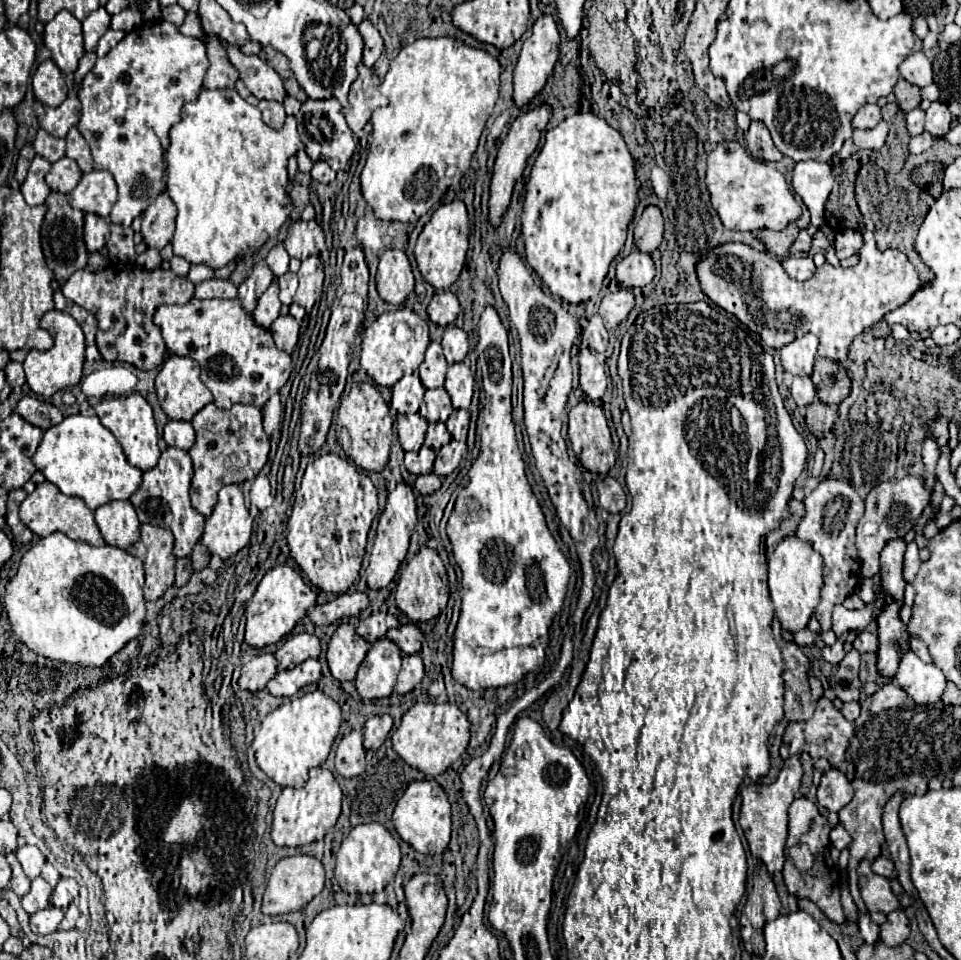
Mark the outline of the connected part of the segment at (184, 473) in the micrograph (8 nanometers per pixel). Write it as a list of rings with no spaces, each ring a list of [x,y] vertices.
[[[168,447],[162,451],[158,465],[154,469],[144,471],[142,485],[138,491],[130,497],[130,503],[134,505],[140,523],[150,523],[158,527],[170,527],[174,533],[174,555],[176,557],[188,557],[192,553],[192,547],[200,541],[202,531],[204,531],[204,517],[192,507],[190,503],[190,481],[192,481],[192,459],[188,451]]]

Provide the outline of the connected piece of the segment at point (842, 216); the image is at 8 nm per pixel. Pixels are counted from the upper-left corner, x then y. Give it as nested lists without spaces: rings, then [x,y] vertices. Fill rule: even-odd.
[[[860,152],[834,167],[836,183],[826,201],[826,225],[836,233],[844,229],[864,229],[864,219],[854,199],[856,173],[858,174],[862,166]]]

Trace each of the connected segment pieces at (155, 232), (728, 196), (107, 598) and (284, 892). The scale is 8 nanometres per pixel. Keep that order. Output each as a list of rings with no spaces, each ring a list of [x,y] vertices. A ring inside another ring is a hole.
[[[160,193],[152,205],[142,213],[142,237],[148,247],[162,249],[170,243],[176,225],[176,205],[168,193]]]
[[[722,141],[708,155],[706,187],[712,207],[718,211],[724,227],[732,231],[782,231],[788,223],[800,217],[800,207],[788,189],[784,175],[758,159],[752,159],[736,141]]]
[[[56,531],[40,539],[22,557],[16,577],[6,585],[6,611],[12,631],[34,653],[54,661],[102,667],[116,651],[120,651],[142,631],[146,617],[142,587],[144,569],[138,557],[112,545],[94,547],[86,541],[74,541],[68,535]]]
[[[292,855],[284,857],[274,865],[274,871],[268,879],[264,901],[262,901],[262,913],[264,915],[282,915],[290,911],[302,909],[306,903],[310,903],[324,887],[324,867],[322,863],[312,855]]]

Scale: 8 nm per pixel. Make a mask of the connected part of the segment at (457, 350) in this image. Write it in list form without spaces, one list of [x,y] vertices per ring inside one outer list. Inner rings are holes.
[[[448,327],[444,331],[442,347],[444,347],[444,355],[446,355],[448,365],[460,363],[460,361],[464,361],[466,353],[468,353],[468,335],[460,327]]]

